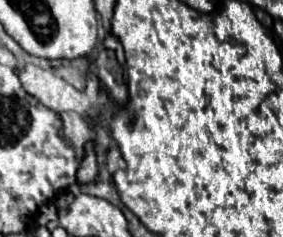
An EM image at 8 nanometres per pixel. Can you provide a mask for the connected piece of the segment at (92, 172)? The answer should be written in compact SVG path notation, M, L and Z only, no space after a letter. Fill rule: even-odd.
M87 145L87 157L83 159L79 171L77 171L77 183L89 183L97 179L97 163L95 163L95 153L93 145Z

